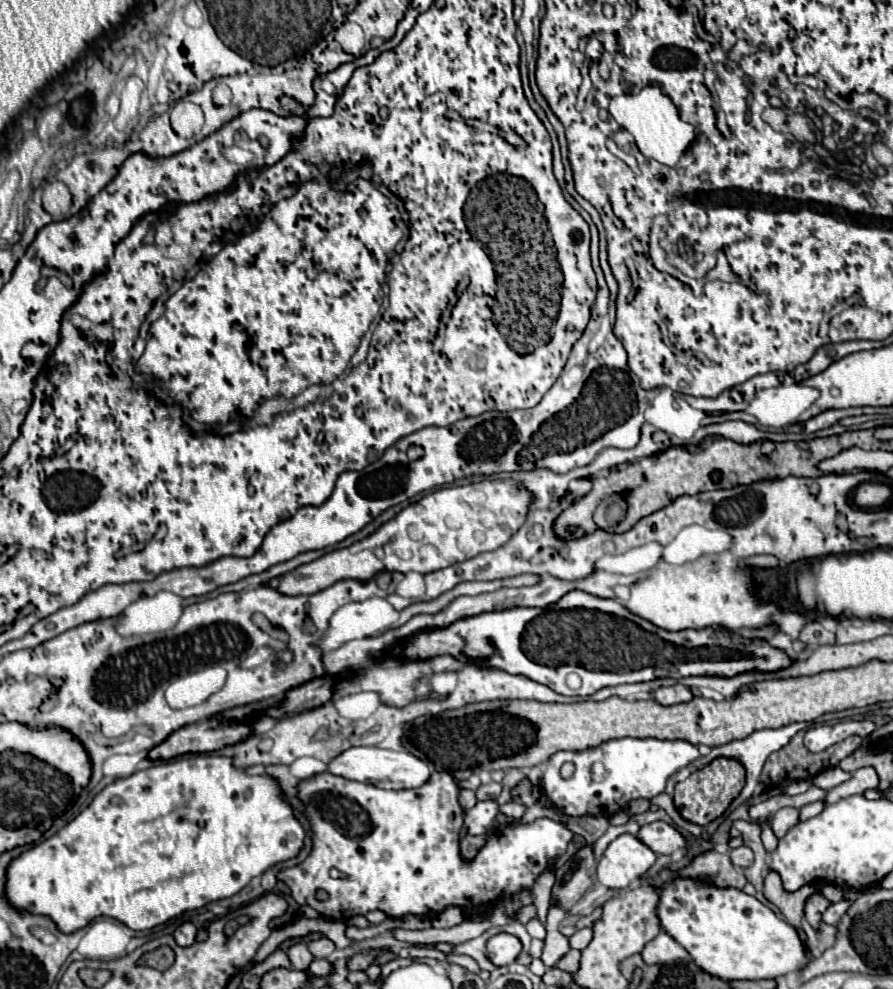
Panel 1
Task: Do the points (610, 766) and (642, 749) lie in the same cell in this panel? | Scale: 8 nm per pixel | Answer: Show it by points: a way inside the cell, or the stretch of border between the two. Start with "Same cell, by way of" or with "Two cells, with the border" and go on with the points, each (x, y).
Same cell, by way of (640, 748)

